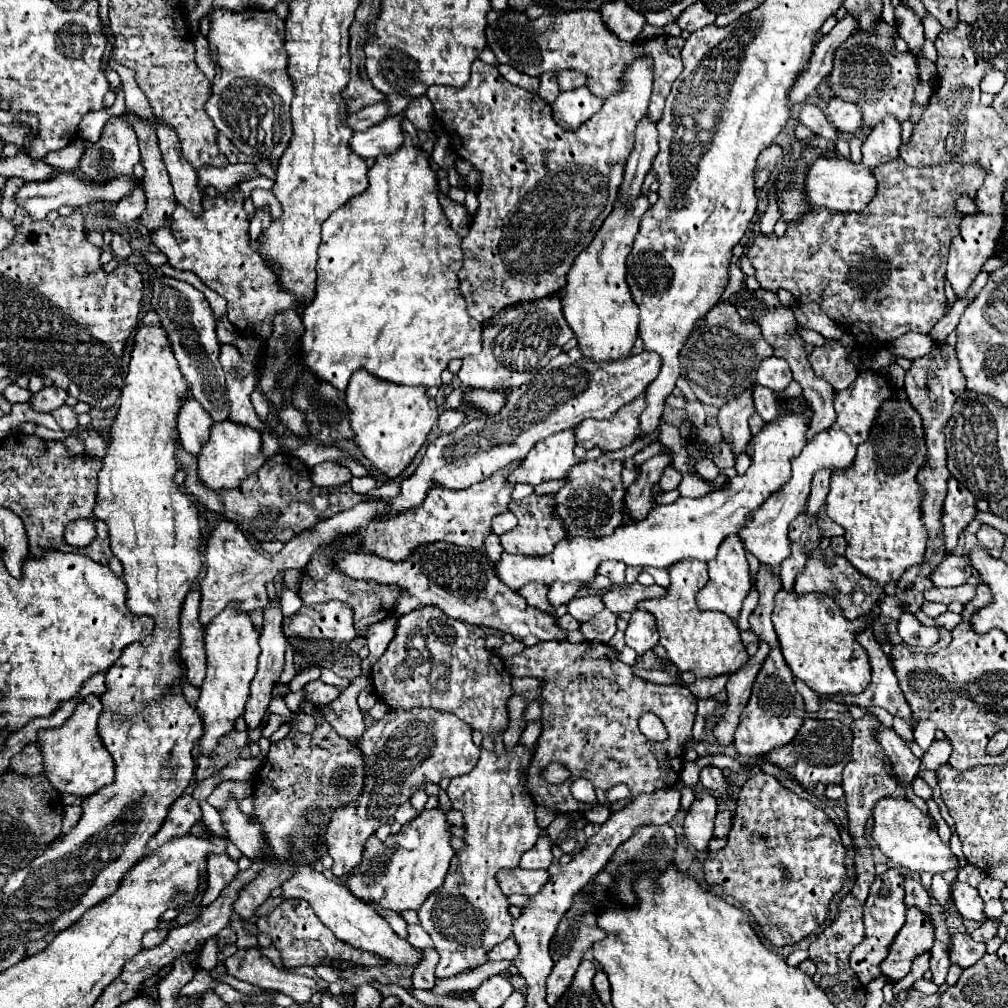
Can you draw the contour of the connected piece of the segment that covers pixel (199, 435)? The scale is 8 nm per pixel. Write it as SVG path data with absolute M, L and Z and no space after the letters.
M193 397L181 399L177 409L177 427L179 427L177 431L183 447L189 453L197 455L201 451L201 445L209 439L211 425L213 425L213 419Z

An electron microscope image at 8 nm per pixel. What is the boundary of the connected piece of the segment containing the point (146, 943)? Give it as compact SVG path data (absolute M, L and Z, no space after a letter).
M163 929L147 931L147 933L143 935L143 939L141 939L141 945L143 945L145 949L149 949L149 947L157 947L157 945L163 941L165 935L167 935L167 931L163 931Z

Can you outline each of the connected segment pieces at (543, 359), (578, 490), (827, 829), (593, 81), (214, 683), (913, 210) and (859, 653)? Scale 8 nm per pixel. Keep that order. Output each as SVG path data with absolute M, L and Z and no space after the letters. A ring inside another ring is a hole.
M549 295L549 297L539 299L539 301L519 303L515 307L507 307L505 311L499 313L499 317L493 317L493 319L483 323L483 349L479 355L465 355L461 359L463 365L457 373L457 377L465 387L481 387L481 389L513 389L513 387L519 387L519 385L527 383L529 379L533 379L533 375L541 367L545 367L553 357L557 357L561 353L561 347L571 337L573 337L573 331L565 323L563 313L561 313L561 301L555 295Z
M601 455L593 461L583 461L571 467L567 485L557 493L557 515L569 527L569 537L605 537L611 535L621 521L621 499L625 489L621 485L623 461L613 461Z
M761 771L741 787L735 801L735 815L731 833L727 837L727 847L707 853L703 875L707 885L721 887L725 895L733 897L737 905L743 905L743 909L755 917L763 937L773 947L785 947L807 939L825 923L833 895L843 889L847 881L845 859L847 849L841 843L837 823L819 807L797 797L775 777Z
M511 11L509 15L499 17L493 25L487 27L487 45L497 55L499 63L507 63L521 73L541 77L545 71L563 71L573 69L587 75L589 91L601 101L613 97L625 87L625 71L635 59L649 57L653 61L653 95L649 103L647 117L657 123L663 115L665 97L671 91L671 83L683 71L681 49L685 39L659 35L653 39L627 43L619 39L603 21L597 11L569 11L563 15L543 15L535 21L527 19L523 11Z
M229 603L211 623L205 627L203 643L207 653L207 675L201 687L201 697L197 701L197 711L203 717L205 733L199 741L203 753L211 753L219 739L233 729L237 717L243 715L245 701L249 699L249 685L257 673L259 657L259 629L253 627L249 613L237 611L237 603Z
M899 157L875 167L873 175L877 179L877 195L863 211L829 213L825 209L817 209L799 219L799 223L789 223L783 237L777 237L775 233L757 233L753 245L747 249L747 259L751 261L755 277L763 289L787 289L799 303L817 301L835 323L847 325L855 345L843 345L837 339L827 339L827 343L821 347L813 345L813 351L807 355L815 375L825 379L835 391L843 391L853 385L857 367L849 361L849 355L863 355L861 343L871 339L879 343L891 343L909 331L929 333L945 315L945 259L949 245L957 235L957 227L965 217L957 211L955 203L963 195L973 199L973 191L977 191L977 187L981 187L981 179L985 179L985 171L981 171L981 167L965 167L959 163L911 167ZM885 323L893 323L893 339L885 339L891 337L883 333Z
M779 591L775 595L773 625L779 637L783 657L795 677L803 679L817 695L859 695L869 679L871 665L867 659L865 647L857 641L857 635L865 631L873 619L875 611L863 615L855 621L847 621L841 615L841 609L835 601L829 601L825 595L807 593L787 593Z

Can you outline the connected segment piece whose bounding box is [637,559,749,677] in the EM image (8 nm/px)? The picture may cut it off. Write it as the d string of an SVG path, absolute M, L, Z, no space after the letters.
M687 559L669 567L671 585L669 593L659 599L645 599L637 609L645 609L655 615L659 629L659 643L665 647L667 657L681 669L691 671L695 677L719 677L731 675L749 661L745 645L739 637L735 621L717 611L701 611L697 607L697 591L707 583L707 563Z

